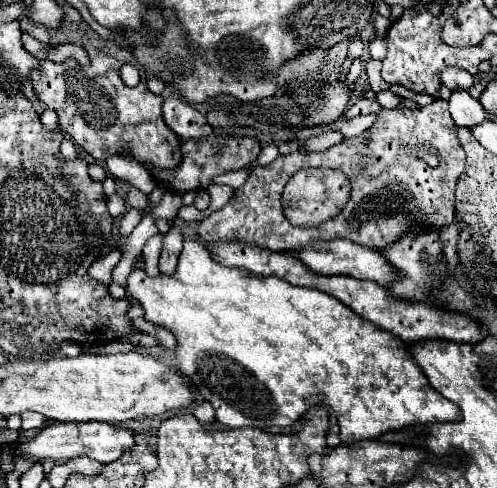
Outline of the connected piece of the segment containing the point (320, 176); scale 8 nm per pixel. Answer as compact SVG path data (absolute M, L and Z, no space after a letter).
M302 169L294 173L286 183L282 205L292 225L312 227L336 217L348 199L350 199L350 183L346 181L344 173L332 169Z

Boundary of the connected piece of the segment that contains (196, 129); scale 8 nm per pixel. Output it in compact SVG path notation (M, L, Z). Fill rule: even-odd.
M168 97L164 99L164 121L166 125L184 139L202 139L208 137L212 133L212 127L208 125L206 117L196 111L194 107L190 107L188 103L184 103L178 97Z

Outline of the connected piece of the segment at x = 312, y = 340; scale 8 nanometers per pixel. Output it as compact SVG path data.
M192 239L192 241L184 241L184 249L182 253L178 255L178 267L174 269L172 275L164 275L164 273L158 273L156 277L148 277L146 271L142 267L136 267L132 269L132 273L128 275L126 279L126 285L124 285L126 293L130 297L134 297L134 301L138 301L144 309L144 319L154 323L154 325L160 325L164 329L168 329L174 337L176 337L176 349L174 349L174 361L176 361L176 367L178 371L188 379L192 381L192 389L196 393L200 393L202 399L210 401L212 407L216 409L216 419L228 427L260 427L260 429L266 429L266 427L290 427L294 421L300 419L302 411L304 411L304 403L308 397L320 393L322 395L322 401L334 409L336 413L336 419L338 419L338 425L340 425L340 439L342 443L354 443L354 441L360 441L360 439L374 439L378 437L380 433L384 431L392 431L392 429L402 429L406 425L414 425L414 423L436 423L436 421L458 421L460 419L460 409L444 399L426 379L426 375L422 373L422 369L414 363L414 359L410 359L408 351L406 351L406 345L396 339L394 335L362 321L356 313L352 313L350 309L346 309L346 305L342 305L338 299L326 295L326 293L318 293L316 289L298 289L278 277L260 277L260 275L254 275L246 269L230 269L230 267L224 267L220 265L212 253L204 247L204 243L200 243L198 239Z

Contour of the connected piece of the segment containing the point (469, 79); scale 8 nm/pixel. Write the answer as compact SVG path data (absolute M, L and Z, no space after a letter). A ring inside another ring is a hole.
M444 69L442 71L442 85L446 85L452 91L460 91L460 89L470 89L474 83L474 75L464 71L464 69Z

